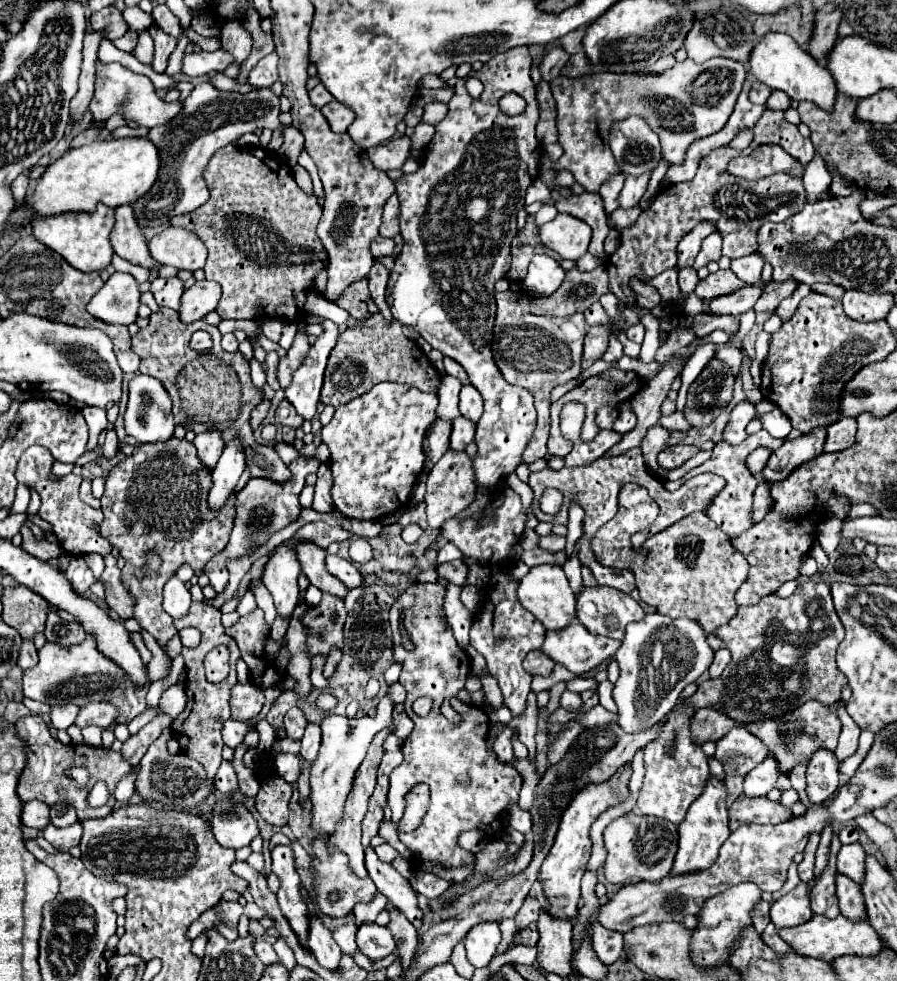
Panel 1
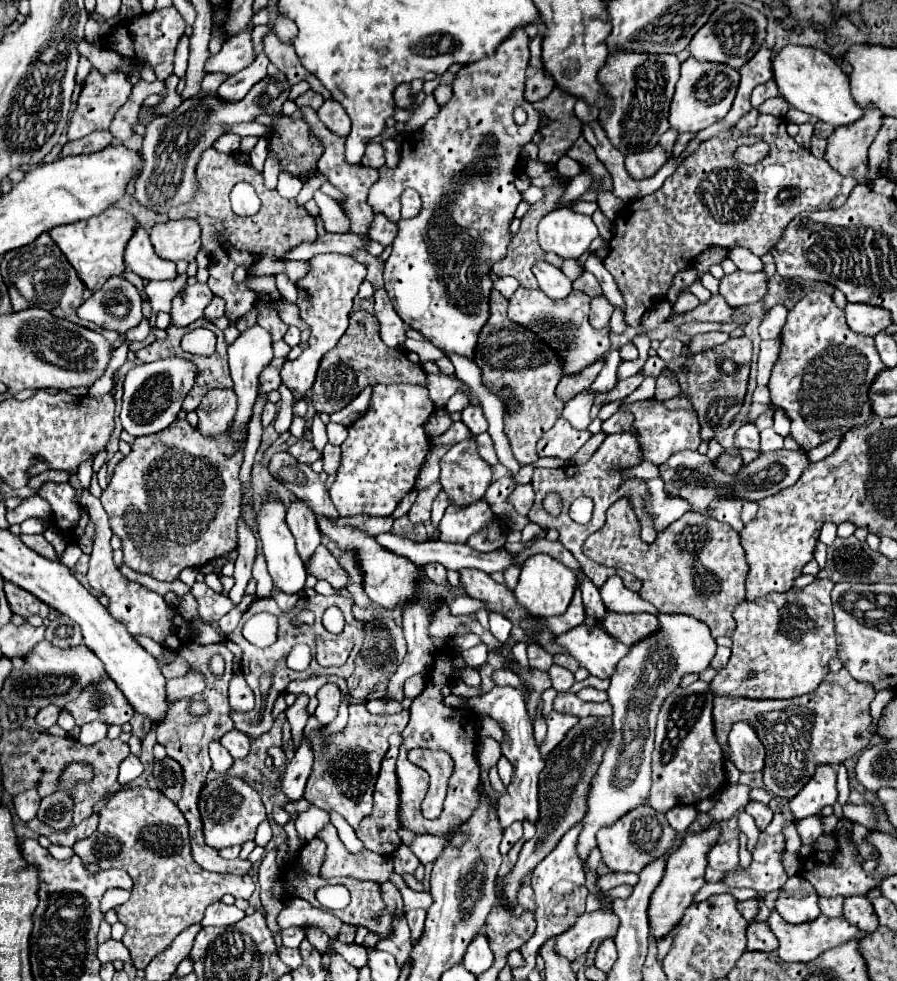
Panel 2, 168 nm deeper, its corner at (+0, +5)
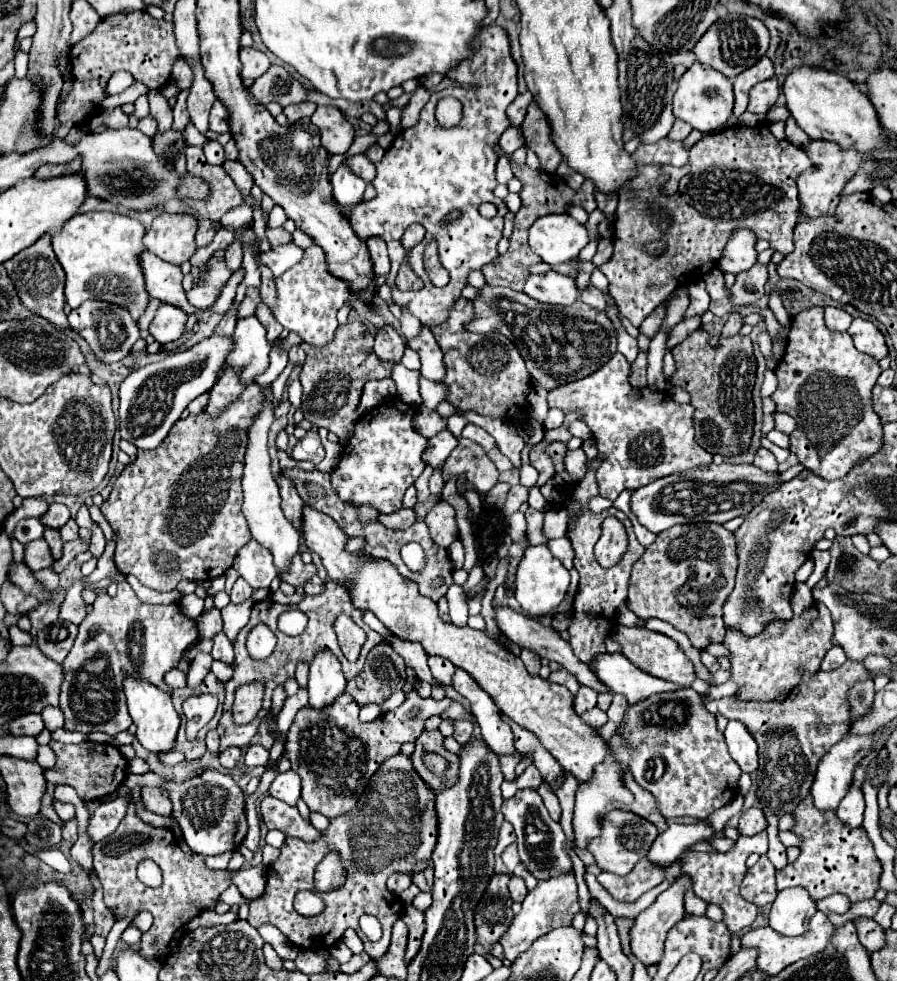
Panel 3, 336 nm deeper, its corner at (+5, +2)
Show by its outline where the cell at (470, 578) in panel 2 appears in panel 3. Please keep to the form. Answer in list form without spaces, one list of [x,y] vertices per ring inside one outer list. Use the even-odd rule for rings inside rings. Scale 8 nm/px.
[[[498,607],[498,609],[494,609],[494,611],[496,611],[496,621],[498,621],[500,631],[502,631],[508,639],[512,639],[516,645],[520,645],[520,647],[524,647],[524,649],[532,649],[534,653],[538,653],[540,657],[544,657],[544,659],[548,659],[548,661],[560,663],[560,665],[562,665],[566,671],[570,671],[582,685],[594,689],[596,693],[608,691],[608,687],[604,687],[604,683],[600,683],[600,679],[596,679],[594,671],[592,671],[586,663],[580,663],[580,659],[576,659],[576,655],[572,653],[570,643],[564,641],[564,639],[558,635],[558,631],[554,631],[552,627],[542,625],[542,623],[538,623],[538,621],[532,621],[532,619],[528,619],[528,617],[520,615],[520,613],[516,613],[516,611],[510,609],[510,607]]]

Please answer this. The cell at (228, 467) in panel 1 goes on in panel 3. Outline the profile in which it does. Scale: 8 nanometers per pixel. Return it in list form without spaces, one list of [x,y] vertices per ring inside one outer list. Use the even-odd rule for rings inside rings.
[[[252,317],[238,319],[234,331],[234,351],[228,355],[230,367],[242,367],[242,383],[252,383],[256,373],[262,373],[270,363],[270,343],[266,339],[266,329]]]

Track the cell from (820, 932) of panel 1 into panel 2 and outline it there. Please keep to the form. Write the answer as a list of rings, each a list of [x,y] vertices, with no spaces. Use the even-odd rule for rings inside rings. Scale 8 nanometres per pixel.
[[[773,910],[769,916],[769,926],[773,930],[773,934],[777,934],[779,938],[779,948],[777,948],[777,956],[785,962],[811,962],[817,956],[821,956],[825,950],[837,948],[849,940],[857,940],[861,936],[861,930],[853,924],[849,924],[843,916],[839,918],[829,918],[819,914],[815,920],[811,922],[803,922],[803,924],[789,924],[783,922],[781,916],[777,916],[777,912]]]

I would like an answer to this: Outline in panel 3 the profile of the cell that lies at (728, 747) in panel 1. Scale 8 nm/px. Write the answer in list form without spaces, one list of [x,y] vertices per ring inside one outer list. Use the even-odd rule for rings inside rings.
[[[730,721],[724,735],[732,759],[744,773],[754,773],[758,769],[758,745],[750,731],[740,721]]]

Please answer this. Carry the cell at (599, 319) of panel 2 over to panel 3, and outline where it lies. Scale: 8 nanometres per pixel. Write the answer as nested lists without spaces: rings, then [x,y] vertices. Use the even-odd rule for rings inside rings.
[[[590,283],[590,285],[580,293],[580,301],[588,303],[588,305],[592,305],[594,309],[600,309],[600,311],[606,309],[606,299],[604,299],[602,291],[596,289],[592,283]]]

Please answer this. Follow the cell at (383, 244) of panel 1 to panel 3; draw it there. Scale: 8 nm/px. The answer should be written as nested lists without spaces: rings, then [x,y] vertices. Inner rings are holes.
[[[286,243],[286,245],[272,247],[266,253],[260,251],[258,253],[258,263],[266,265],[274,275],[282,275],[290,267],[294,267],[302,259],[302,255],[304,255],[304,251],[300,247],[296,247],[294,243]]]

